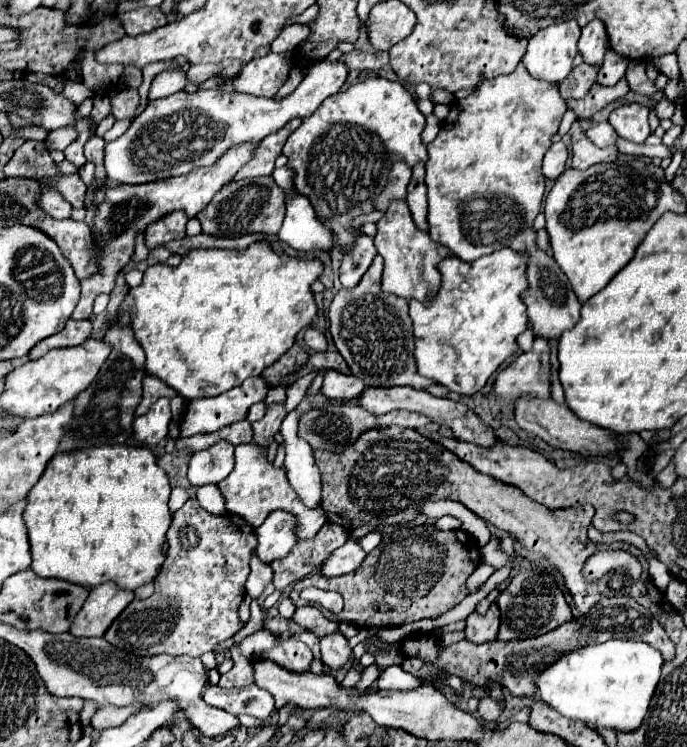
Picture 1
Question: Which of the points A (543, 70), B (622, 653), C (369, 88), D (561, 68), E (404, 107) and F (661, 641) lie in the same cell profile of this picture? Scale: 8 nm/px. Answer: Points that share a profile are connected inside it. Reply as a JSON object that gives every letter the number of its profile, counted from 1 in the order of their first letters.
{"A":1,"B":2,"C":3,"D":1,"E":3,"F":4}

